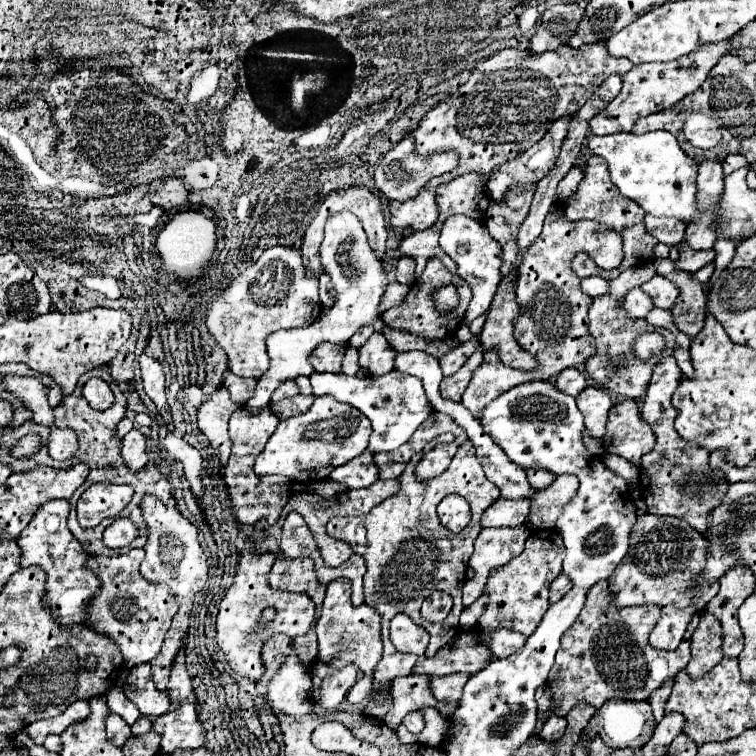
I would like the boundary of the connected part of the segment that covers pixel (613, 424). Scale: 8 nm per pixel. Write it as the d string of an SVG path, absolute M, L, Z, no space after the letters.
M634 400L612 406L602 442L610 454L622 456L634 464L640 464L640 456L654 448L654 434L642 420Z

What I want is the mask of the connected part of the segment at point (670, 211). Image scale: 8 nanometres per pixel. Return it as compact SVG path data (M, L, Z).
M656 130L656 132L646 132L646 134L610 134L610 136L588 136L588 148L592 154L602 156L608 164L612 182L618 186L618 190L632 198L646 214L656 216L656 218L678 218L686 224L694 222L696 216L700 214L698 208L698 190L696 190L696 172L698 172L698 164L694 162L694 158L690 158L678 144L678 140L674 138L672 132L666 130Z

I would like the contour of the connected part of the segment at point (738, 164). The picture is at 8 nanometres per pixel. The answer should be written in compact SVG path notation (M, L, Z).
M728 154L724 160L722 160L722 166L724 166L724 174L730 174L730 172L734 172L736 168L746 168L748 166L748 162L746 162L746 158L742 158L742 154Z

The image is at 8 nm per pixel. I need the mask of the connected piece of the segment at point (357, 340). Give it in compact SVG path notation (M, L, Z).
M364 326L362 330L358 330L358 332L350 338L350 342L348 342L348 344L350 344L350 346L354 346L354 348L360 348L360 346L364 346L364 342L366 342L372 334L374 334L374 330L370 330L370 326L368 326L368 328Z

